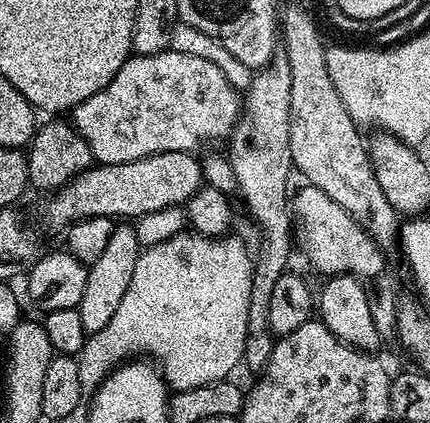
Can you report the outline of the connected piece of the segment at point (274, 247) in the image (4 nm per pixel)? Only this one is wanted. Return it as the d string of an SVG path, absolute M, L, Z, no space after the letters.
M277 53L273 56L272 63L263 71L256 72L253 80L250 81L247 90L243 95L243 110L241 112L241 118L237 120L236 125L233 127L233 134L228 140L227 146L229 146L229 153L227 152L227 160L230 163L231 169L235 171L235 177L238 178L239 197L245 201L246 205L249 206L248 215L252 222L257 224L257 228L261 231L261 245L255 254L255 266L253 269L253 276L251 277L251 309L247 313L247 341L245 342L245 357L243 360L244 366L250 367L254 373L260 373L264 371L267 361L271 357L273 352L273 344L275 342L275 336L273 330L269 328L269 309L271 307L271 293L275 293L275 281L279 281L279 277L286 274L287 268L285 267L289 263L289 254L295 251L295 235L291 230L291 211L287 206L287 200L291 195L291 187L289 191L289 171L294 170L293 158L291 157L291 145L289 144L289 118L291 117L291 65L284 53Z

